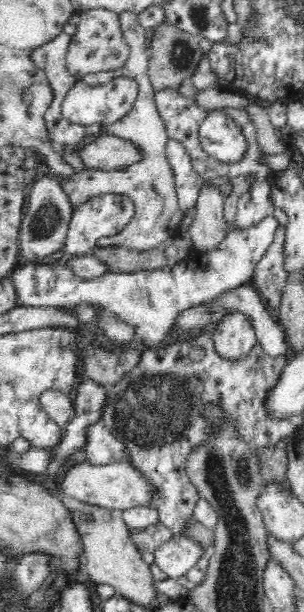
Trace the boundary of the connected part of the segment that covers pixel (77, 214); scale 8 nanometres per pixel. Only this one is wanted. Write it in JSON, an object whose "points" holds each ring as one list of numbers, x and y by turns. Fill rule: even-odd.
{"points":[[97,193,97,195,89,195,83,203,79,203,74,207,74,213,69,225,68,239,66,247,61,253,51,255,43,261,37,261,36,264,53,265,59,263,64,256,71,254,88,254,91,247,95,247,97,241,101,237,113,235,119,229,125,227,125,223,129,218,133,217,134,202,129,195,123,193]]}

